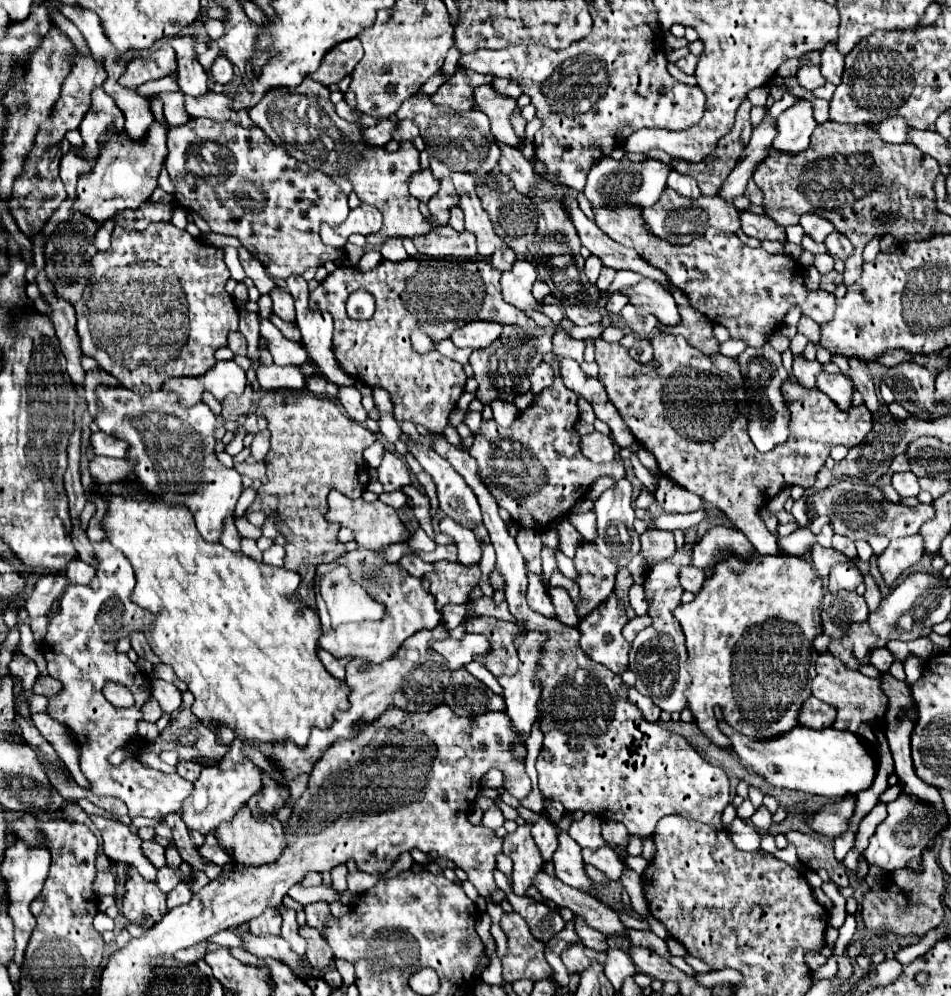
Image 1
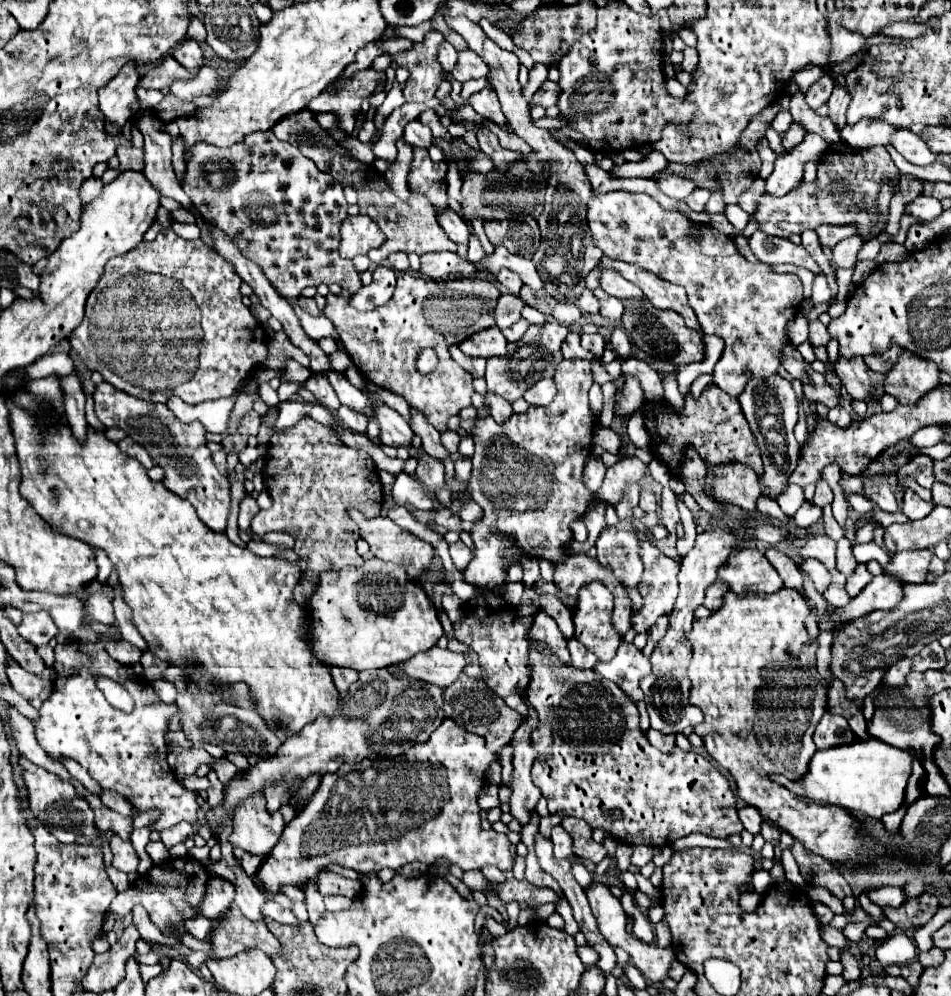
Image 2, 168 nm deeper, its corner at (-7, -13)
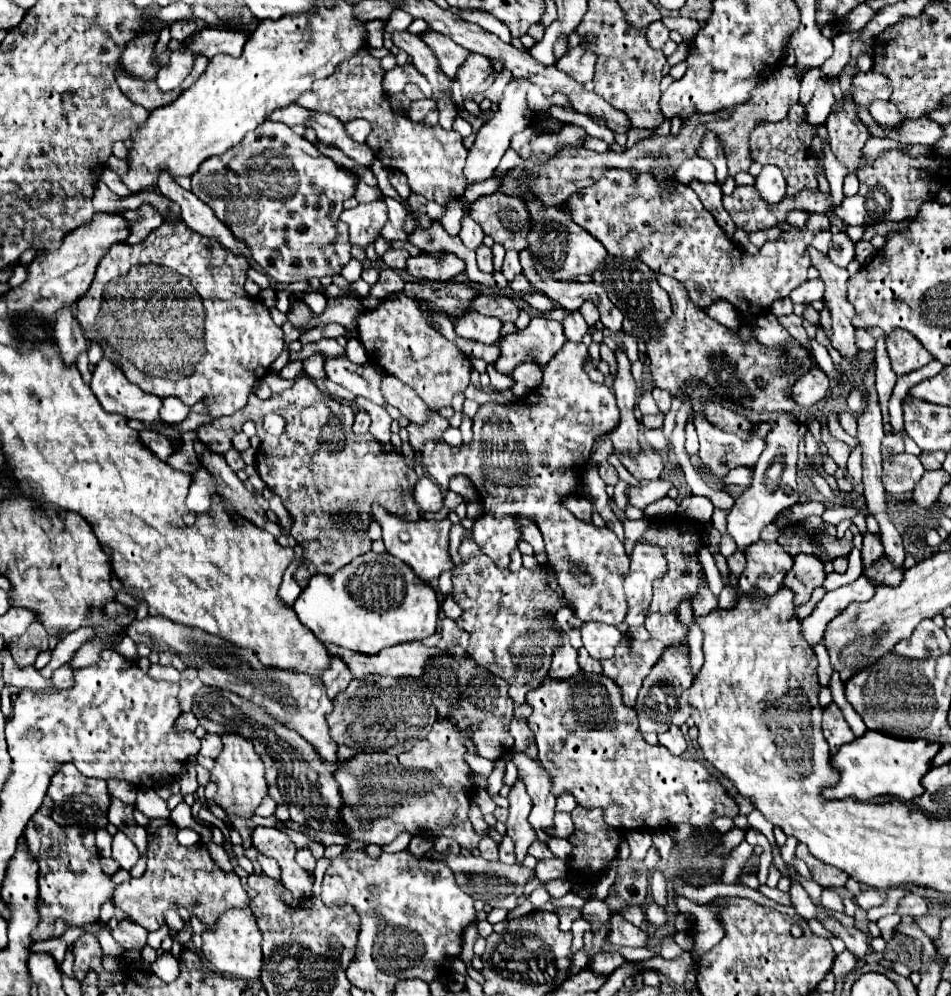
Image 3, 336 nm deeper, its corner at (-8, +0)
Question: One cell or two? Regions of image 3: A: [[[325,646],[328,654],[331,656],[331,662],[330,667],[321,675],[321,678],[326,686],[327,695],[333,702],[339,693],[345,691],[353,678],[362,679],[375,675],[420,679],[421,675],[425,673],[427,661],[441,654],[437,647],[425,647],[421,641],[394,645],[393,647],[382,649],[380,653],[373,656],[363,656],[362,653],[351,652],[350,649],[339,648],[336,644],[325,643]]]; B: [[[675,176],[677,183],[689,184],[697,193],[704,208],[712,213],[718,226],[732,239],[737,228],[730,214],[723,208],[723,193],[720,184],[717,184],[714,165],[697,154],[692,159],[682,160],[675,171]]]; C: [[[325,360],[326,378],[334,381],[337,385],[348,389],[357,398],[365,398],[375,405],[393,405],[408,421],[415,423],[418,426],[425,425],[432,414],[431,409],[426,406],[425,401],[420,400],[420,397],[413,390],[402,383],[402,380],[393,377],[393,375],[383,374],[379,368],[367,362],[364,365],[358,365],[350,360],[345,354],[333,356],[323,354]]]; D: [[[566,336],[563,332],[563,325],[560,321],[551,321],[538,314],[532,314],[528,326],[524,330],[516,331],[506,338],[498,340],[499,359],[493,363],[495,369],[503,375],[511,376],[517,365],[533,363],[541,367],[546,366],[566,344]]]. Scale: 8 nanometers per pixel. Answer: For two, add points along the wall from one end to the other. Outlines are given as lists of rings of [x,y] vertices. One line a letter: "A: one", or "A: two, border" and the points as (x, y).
A: two, border (331, 657), (337, 656), (353, 677)
B: two, border (688, 183), (693, 179), (716, 183)
C: two, border (383, 374), (380, 382), (380, 391), (386, 403)
D: one

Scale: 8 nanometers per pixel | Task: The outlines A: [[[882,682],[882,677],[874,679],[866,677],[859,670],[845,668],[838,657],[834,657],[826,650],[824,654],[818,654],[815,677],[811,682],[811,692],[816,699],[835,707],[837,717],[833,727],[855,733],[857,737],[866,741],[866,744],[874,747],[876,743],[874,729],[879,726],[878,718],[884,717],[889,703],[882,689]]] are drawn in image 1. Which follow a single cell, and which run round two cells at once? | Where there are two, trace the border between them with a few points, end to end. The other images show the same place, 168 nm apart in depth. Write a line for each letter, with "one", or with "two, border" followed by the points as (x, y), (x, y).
A: one

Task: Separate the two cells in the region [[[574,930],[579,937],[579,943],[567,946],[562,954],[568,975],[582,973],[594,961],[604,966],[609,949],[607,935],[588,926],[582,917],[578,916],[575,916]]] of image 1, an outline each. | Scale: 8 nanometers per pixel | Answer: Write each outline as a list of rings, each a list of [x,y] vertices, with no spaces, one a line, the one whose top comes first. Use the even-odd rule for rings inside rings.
[[[575,916],[574,930],[579,937],[579,943],[582,943],[587,949],[592,949],[596,952],[608,951],[607,935],[588,926],[586,922],[582,920],[582,917]]]
[[[582,943],[567,946],[567,949],[563,950],[562,954],[563,965],[566,967],[569,976],[574,975],[574,973],[582,973],[594,961],[604,966],[607,961],[606,956],[606,952],[587,949]]]

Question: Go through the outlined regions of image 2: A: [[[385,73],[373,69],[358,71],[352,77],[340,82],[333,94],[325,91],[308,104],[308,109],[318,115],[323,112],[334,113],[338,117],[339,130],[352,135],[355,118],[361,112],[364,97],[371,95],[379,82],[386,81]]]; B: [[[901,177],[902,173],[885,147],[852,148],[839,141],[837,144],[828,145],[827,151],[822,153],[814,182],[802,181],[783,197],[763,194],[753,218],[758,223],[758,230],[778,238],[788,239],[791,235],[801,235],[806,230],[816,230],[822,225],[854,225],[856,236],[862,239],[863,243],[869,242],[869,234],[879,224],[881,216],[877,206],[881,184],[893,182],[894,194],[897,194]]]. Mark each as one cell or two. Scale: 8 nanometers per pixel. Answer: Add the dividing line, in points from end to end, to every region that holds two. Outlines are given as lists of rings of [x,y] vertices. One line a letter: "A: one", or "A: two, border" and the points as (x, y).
A: one
B: one

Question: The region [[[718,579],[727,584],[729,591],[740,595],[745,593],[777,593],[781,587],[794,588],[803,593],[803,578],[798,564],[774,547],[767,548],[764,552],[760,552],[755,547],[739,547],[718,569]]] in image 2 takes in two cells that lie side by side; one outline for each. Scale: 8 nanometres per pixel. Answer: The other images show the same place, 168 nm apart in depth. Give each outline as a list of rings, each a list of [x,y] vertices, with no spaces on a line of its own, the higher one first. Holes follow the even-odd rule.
[[[739,547],[718,569],[718,579],[734,594],[777,593],[783,580],[769,563],[764,552],[757,548]]]
[[[774,547],[767,548],[764,554],[782,578],[784,587],[794,588],[803,593],[803,578],[798,564]]]

